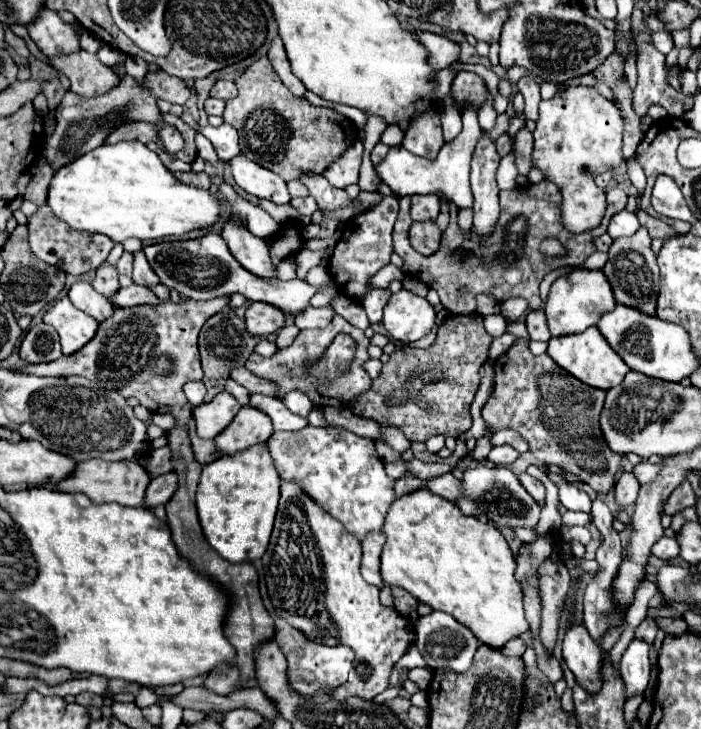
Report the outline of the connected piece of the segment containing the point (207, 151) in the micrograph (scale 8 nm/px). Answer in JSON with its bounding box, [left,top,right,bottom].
[195,132,219,166]

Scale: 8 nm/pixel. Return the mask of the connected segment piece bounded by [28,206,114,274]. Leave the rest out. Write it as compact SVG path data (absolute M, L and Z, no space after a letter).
M40 206L38 212L32 218L28 218L28 232L30 232L28 238L30 238L32 252L40 260L44 260L56 268L62 268L68 274L86 274L88 270L98 268L114 246L114 242L108 236L72 230L66 222L56 218L48 206Z

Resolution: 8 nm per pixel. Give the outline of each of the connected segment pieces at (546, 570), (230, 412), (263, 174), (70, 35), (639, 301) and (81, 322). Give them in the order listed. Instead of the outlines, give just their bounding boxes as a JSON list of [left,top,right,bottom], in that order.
[[540,558,570,652],[192,392,240,440],[228,154,290,204],[28,8,80,56],[602,228,660,314],[44,296,98,354]]

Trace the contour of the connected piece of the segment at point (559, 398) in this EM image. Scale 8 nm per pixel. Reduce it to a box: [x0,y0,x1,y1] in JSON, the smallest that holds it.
[470,338,622,494]

